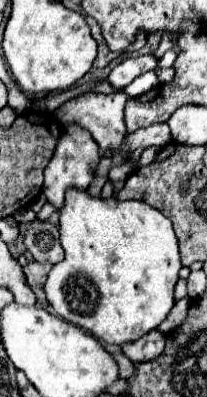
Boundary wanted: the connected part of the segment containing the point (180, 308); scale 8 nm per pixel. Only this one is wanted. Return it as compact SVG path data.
M189 296L181 298L181 300L173 306L173 310L171 310L171 314L165 318L165 322L161 322L159 330L161 330L161 332L171 332L171 330L175 330L175 328L187 318L189 304L191 304L191 298L189 298Z

